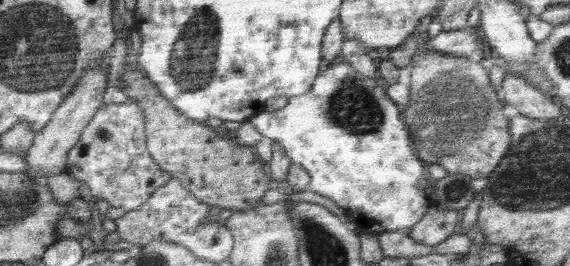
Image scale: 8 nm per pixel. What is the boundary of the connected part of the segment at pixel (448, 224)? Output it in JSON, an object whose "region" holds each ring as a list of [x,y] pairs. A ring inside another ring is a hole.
{"region":[[[432,208],[414,226],[409,236],[418,243],[435,246],[458,230],[461,213],[454,209]]]}

